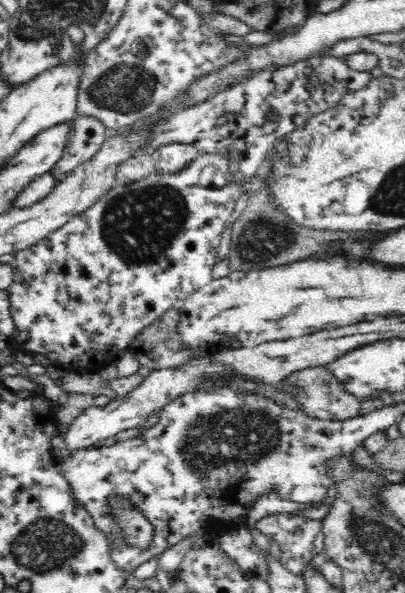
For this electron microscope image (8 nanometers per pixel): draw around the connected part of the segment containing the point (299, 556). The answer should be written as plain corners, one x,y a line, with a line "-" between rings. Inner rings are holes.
294,513
279,514
260,519
255,524
255,528
260,530
268,539
273,539
278,543
281,551
279,562
294,575
300,575
304,566
310,564
311,559
325,549
324,521
311,521

